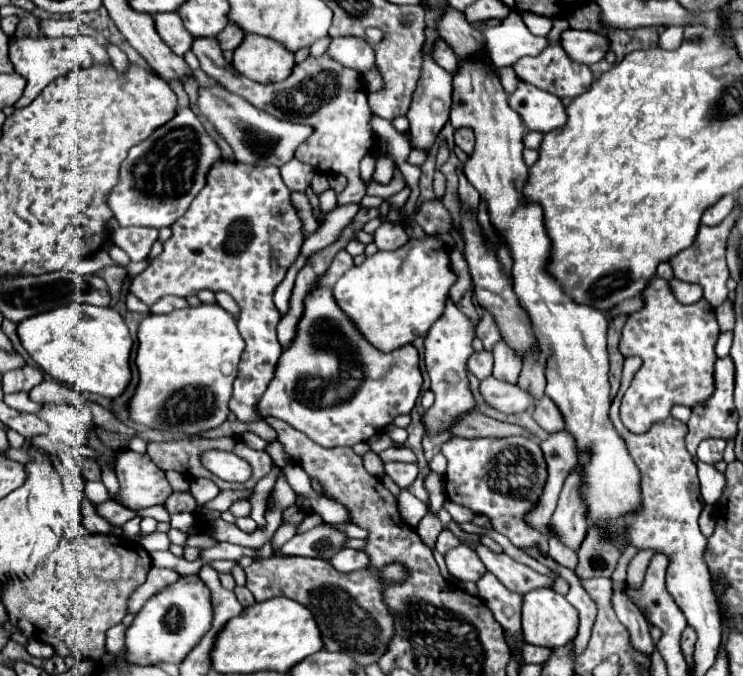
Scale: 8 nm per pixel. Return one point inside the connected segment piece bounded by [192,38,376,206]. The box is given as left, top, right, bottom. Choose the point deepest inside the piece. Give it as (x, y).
(321, 93)

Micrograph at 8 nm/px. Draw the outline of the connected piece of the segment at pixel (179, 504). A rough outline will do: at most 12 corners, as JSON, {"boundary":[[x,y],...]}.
{"boundary":[[172,492],[164,506],[170,514],[194,512],[198,502],[190,492]]}

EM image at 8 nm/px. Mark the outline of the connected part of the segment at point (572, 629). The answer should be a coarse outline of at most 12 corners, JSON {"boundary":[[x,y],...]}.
{"boundary":[[552,588],[522,604],[528,644],[566,646],[578,634],[578,610]]}

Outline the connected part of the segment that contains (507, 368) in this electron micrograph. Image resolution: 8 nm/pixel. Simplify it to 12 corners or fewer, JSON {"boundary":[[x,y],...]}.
{"boundary":[[504,340],[492,348],[494,376],[516,382],[522,366]]}

